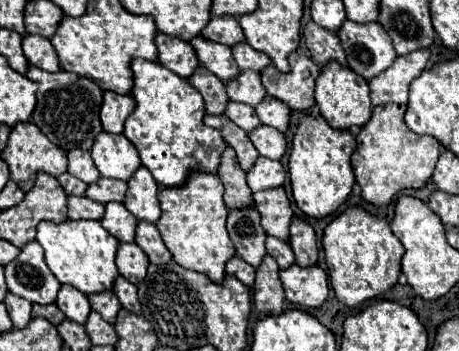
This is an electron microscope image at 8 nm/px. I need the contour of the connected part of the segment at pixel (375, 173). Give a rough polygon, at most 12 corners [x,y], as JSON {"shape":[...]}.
{"shape":[[386,103],[352,155],[362,197],[386,207],[432,177],[442,145]]}

